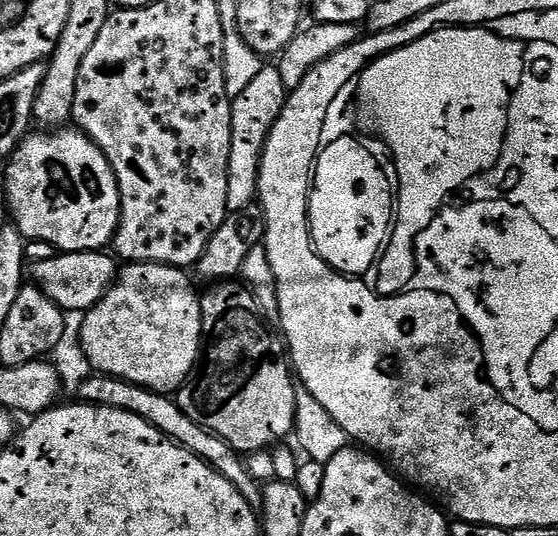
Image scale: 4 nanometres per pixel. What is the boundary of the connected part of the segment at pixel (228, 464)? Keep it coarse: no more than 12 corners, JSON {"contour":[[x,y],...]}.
{"contour":[[91,374],[77,398],[148,421],[258,509],[243,456],[169,394]]}

